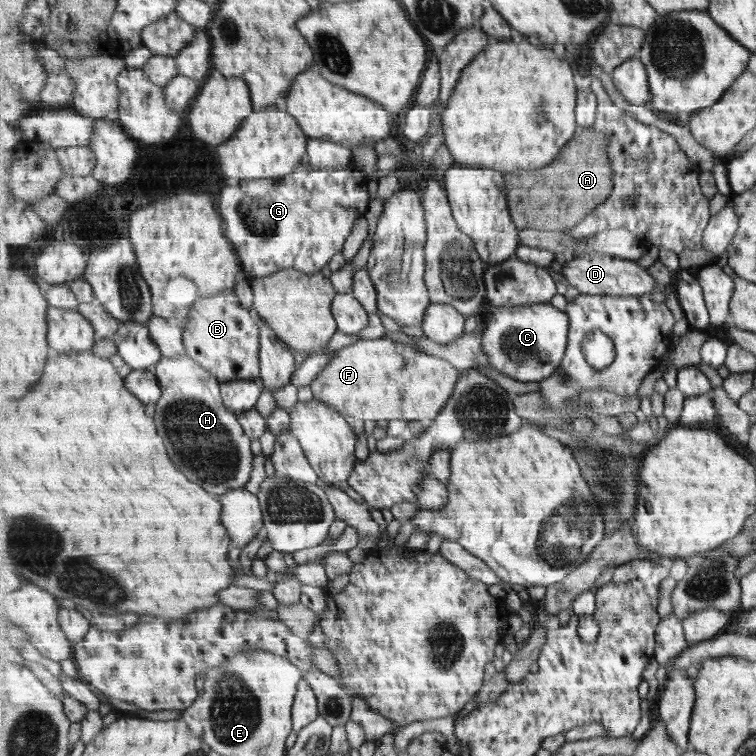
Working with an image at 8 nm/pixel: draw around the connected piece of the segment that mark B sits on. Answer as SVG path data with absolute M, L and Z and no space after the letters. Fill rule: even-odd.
M232 289L213 298L197 300L189 312L189 322L183 330L187 354L203 368L213 373L220 382L256 380L261 374L261 329L253 311L241 306Z

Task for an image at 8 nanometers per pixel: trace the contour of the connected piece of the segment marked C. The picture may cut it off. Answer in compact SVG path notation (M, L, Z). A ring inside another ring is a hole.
M533 303L512 307L489 306L482 315L481 322L485 330L483 348L485 348L485 354L489 354L489 364L504 375L521 382L540 383L553 376L554 372L562 366L568 350L569 331L572 330L572 325L569 324L569 314L566 311L558 310L550 303Z

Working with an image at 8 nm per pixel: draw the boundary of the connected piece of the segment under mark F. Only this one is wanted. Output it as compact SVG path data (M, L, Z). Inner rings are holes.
M389 338L359 339L351 345L339 349L335 358L327 364L311 384L314 398L333 406L341 415L360 418L361 420L405 420L429 422L442 414L445 404L453 396L457 381L461 376L460 370L443 357L429 355L403 342Z

